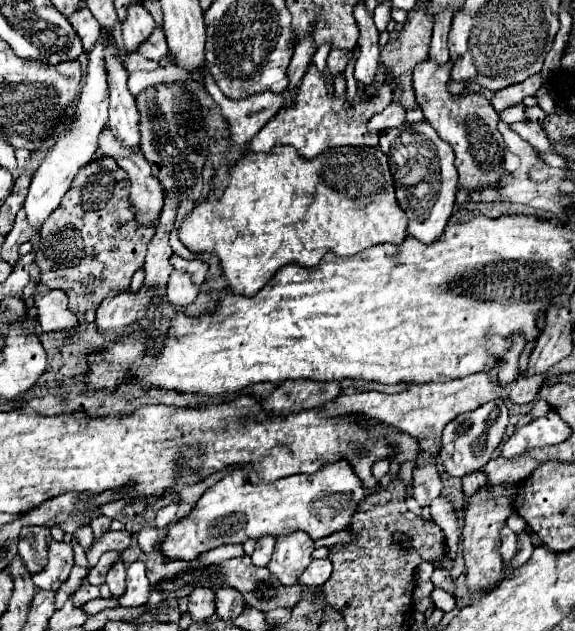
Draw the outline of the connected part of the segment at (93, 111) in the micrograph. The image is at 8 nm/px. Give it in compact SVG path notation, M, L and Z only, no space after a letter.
M102 30L96 46L92 48L92 52L88 56L86 82L84 82L80 100L76 104L76 112L68 120L68 126L64 126L64 130L58 134L54 146L48 150L44 162L40 164L40 168L34 174L34 180L30 184L30 190L28 190L28 196L24 202L24 210L26 210L30 226L42 226L44 224L44 220L58 208L62 196L68 192L78 170L82 166L86 166L96 154L98 134L108 122L108 78L104 74L104 46L100 46L100 42L104 42L104 30Z

